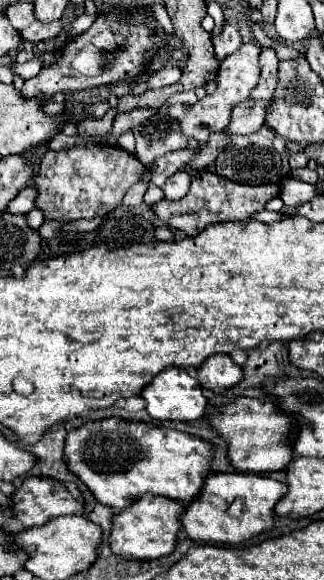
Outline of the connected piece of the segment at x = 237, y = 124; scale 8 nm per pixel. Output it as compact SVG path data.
M246 98L244 102L240 102L240 106L236 106L236 110L232 110L232 126L228 126L228 132L234 132L234 134L256 132L264 124L266 108L270 104L272 104L272 98L270 100Z

